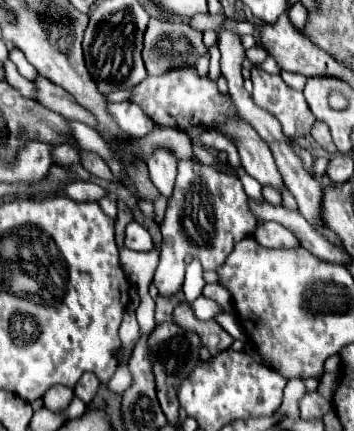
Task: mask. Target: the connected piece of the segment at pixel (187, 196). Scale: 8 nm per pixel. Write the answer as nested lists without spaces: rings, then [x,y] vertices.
[[[181,160],[173,196],[167,202],[165,218],[161,222],[161,260],[153,276],[159,296],[175,296],[183,288],[185,256],[199,258],[205,272],[219,270],[233,250],[235,242],[253,234],[259,226],[249,210],[249,196],[237,176],[223,174],[199,162]]]

